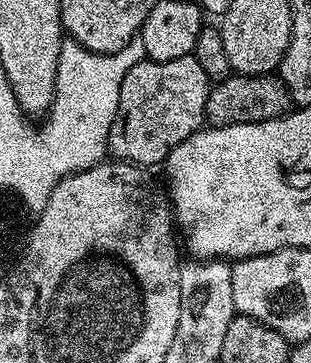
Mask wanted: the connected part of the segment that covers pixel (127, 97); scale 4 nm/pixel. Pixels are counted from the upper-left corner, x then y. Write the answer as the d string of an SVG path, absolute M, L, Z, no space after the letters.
M191 55L170 61L140 59L128 66L119 86L119 107L109 132L109 153L131 165L160 166L169 153L206 124L209 76Z

